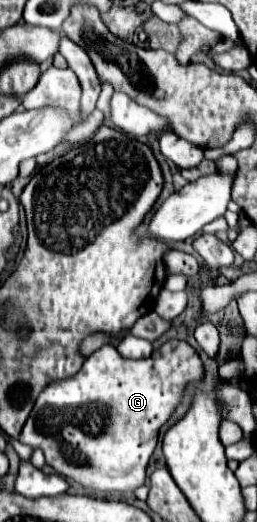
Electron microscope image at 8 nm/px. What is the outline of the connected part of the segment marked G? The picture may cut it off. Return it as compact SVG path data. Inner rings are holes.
M167 341L161 349L153 351L149 359L137 361L121 357L111 345L103 345L85 359L75 377L53 381L47 385L47 389L43 389L27 423L23 425L19 441L33 449L41 449L47 465L51 465L59 475L81 483L83 487L119 493L133 491L145 483L147 463L155 451L159 429L171 417L183 389L199 379L203 379L203 363L197 351L185 341Z

